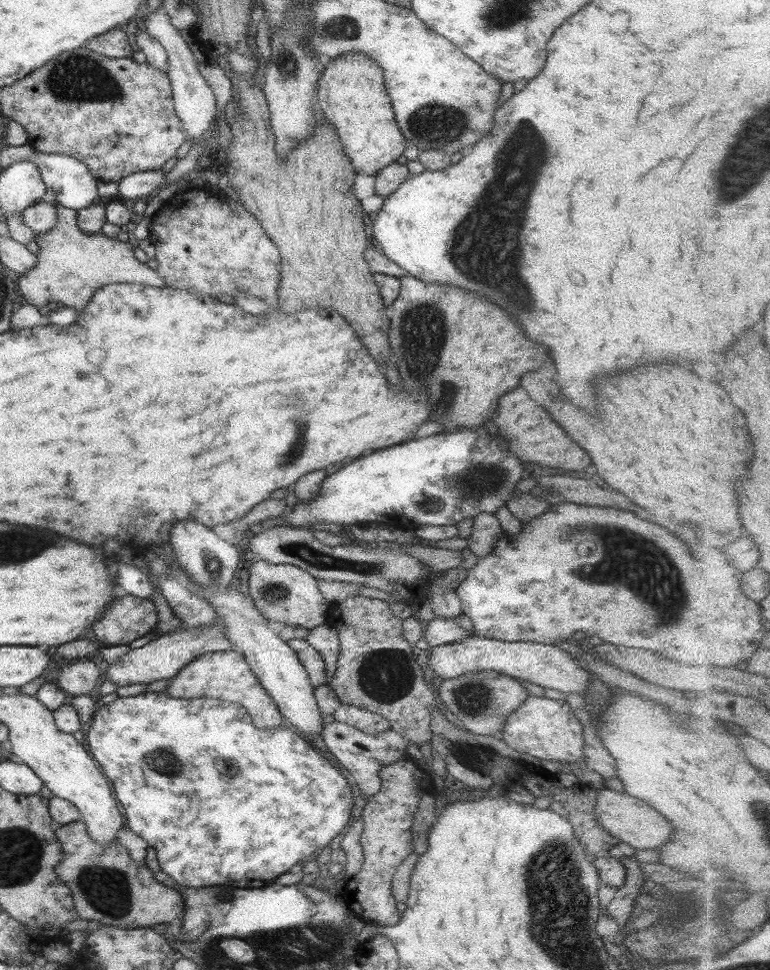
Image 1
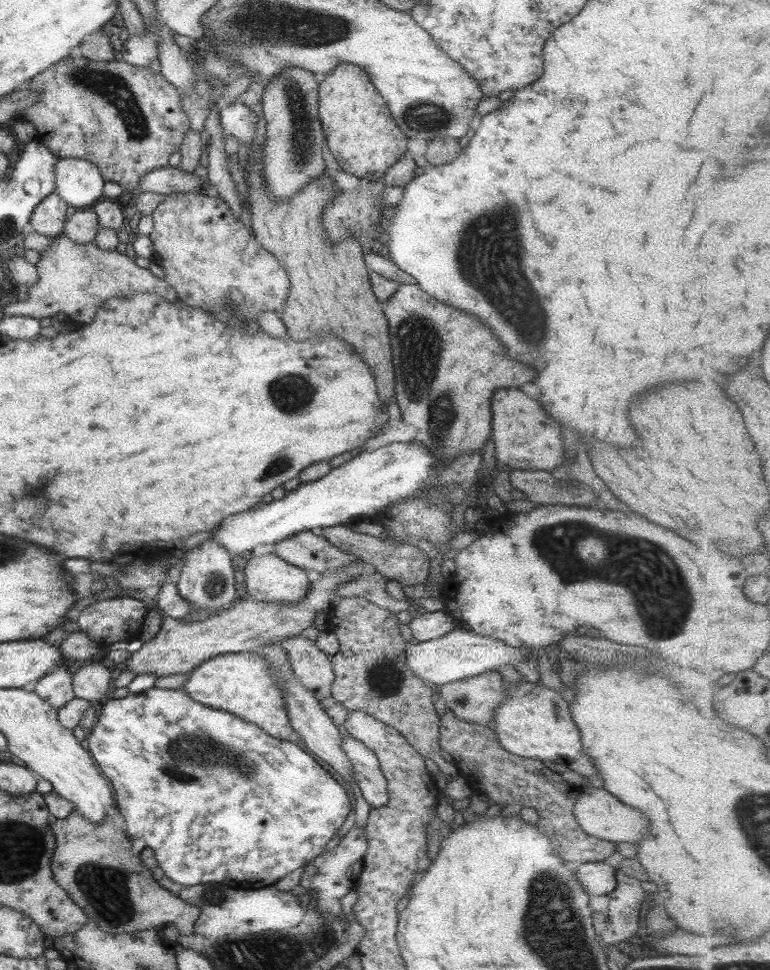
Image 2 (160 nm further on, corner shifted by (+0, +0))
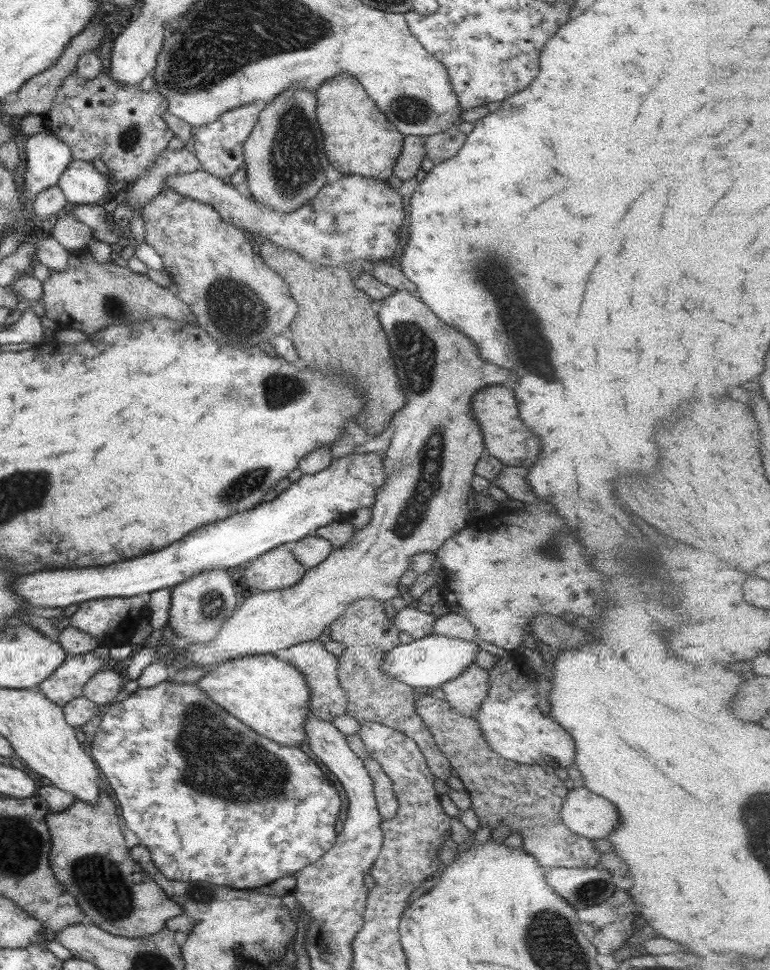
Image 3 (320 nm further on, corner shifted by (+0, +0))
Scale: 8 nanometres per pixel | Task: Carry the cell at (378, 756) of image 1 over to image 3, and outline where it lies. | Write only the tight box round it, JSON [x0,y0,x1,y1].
[362,757,398,820]

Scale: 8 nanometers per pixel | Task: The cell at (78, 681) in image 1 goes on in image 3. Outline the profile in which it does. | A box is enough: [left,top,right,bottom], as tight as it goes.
[82,667,122,707]

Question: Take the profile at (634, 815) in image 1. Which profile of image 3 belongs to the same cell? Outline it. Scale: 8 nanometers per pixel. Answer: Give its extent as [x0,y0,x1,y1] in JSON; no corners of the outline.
[560,785,618,840]

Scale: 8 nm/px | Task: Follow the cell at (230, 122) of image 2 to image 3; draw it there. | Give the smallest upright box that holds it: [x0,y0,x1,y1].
[189,103,260,178]

